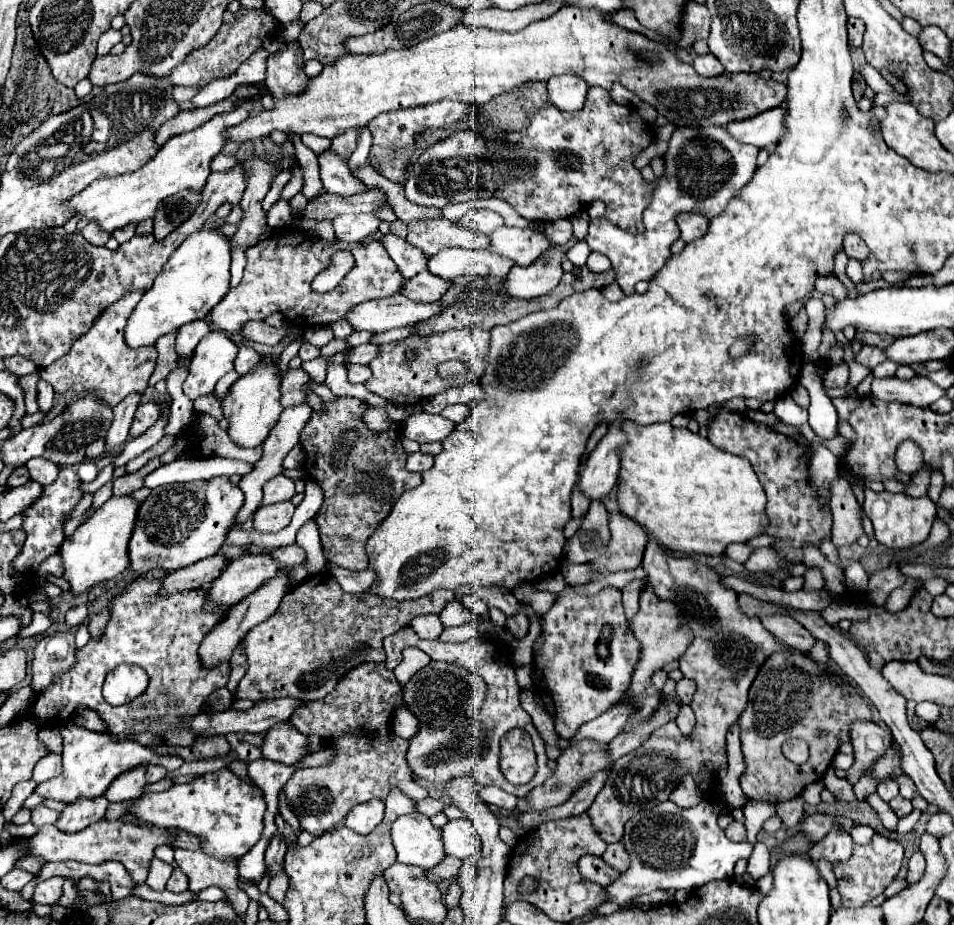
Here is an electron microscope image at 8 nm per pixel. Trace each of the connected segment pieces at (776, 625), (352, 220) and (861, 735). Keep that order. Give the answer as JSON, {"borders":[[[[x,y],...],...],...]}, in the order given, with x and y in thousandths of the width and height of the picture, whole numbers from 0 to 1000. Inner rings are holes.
{"borders":[[[[807,664],[807,666],[797,668],[797,672],[820,696],[826,696],[830,701],[839,701],[841,705],[849,705],[849,701],[853,696],[853,688],[832,668],[824,666],[824,664]]],[[[356,231],[348,238],[354,259],[377,262],[396,249],[398,238],[392,231]]],[[[899,778],[891,785],[895,791],[891,794],[891,802],[895,806],[895,826],[887,835],[887,843],[899,843],[901,835],[906,835],[912,826],[918,824],[920,817],[935,804],[935,796],[927,794],[925,787],[914,787],[912,781]]]]}

